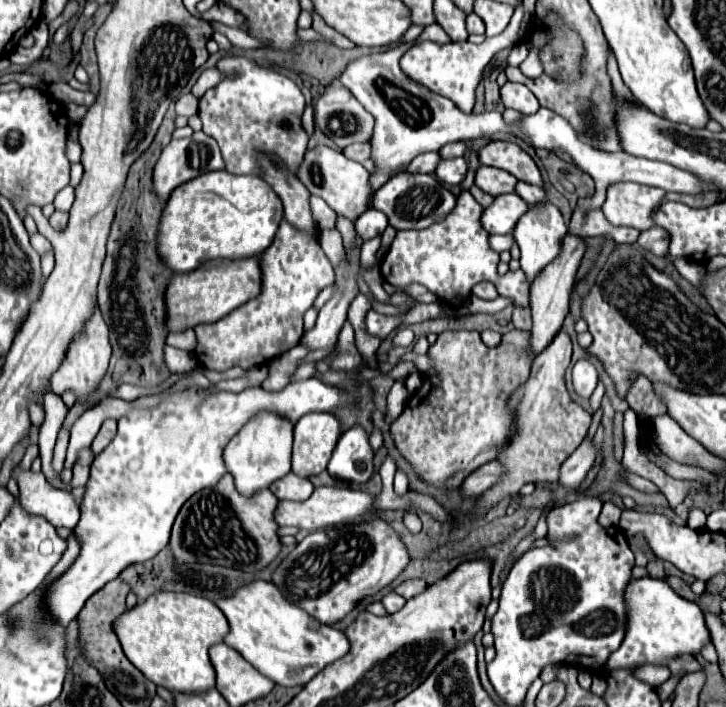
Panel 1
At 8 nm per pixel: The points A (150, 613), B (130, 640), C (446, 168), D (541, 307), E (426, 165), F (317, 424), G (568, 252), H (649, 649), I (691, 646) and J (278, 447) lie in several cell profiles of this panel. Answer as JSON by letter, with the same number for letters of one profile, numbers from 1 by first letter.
{"A":1,"B":1,"C":2,"D":3,"E":4,"F":5,"G":3,"H":6,"I":6,"J":7}

